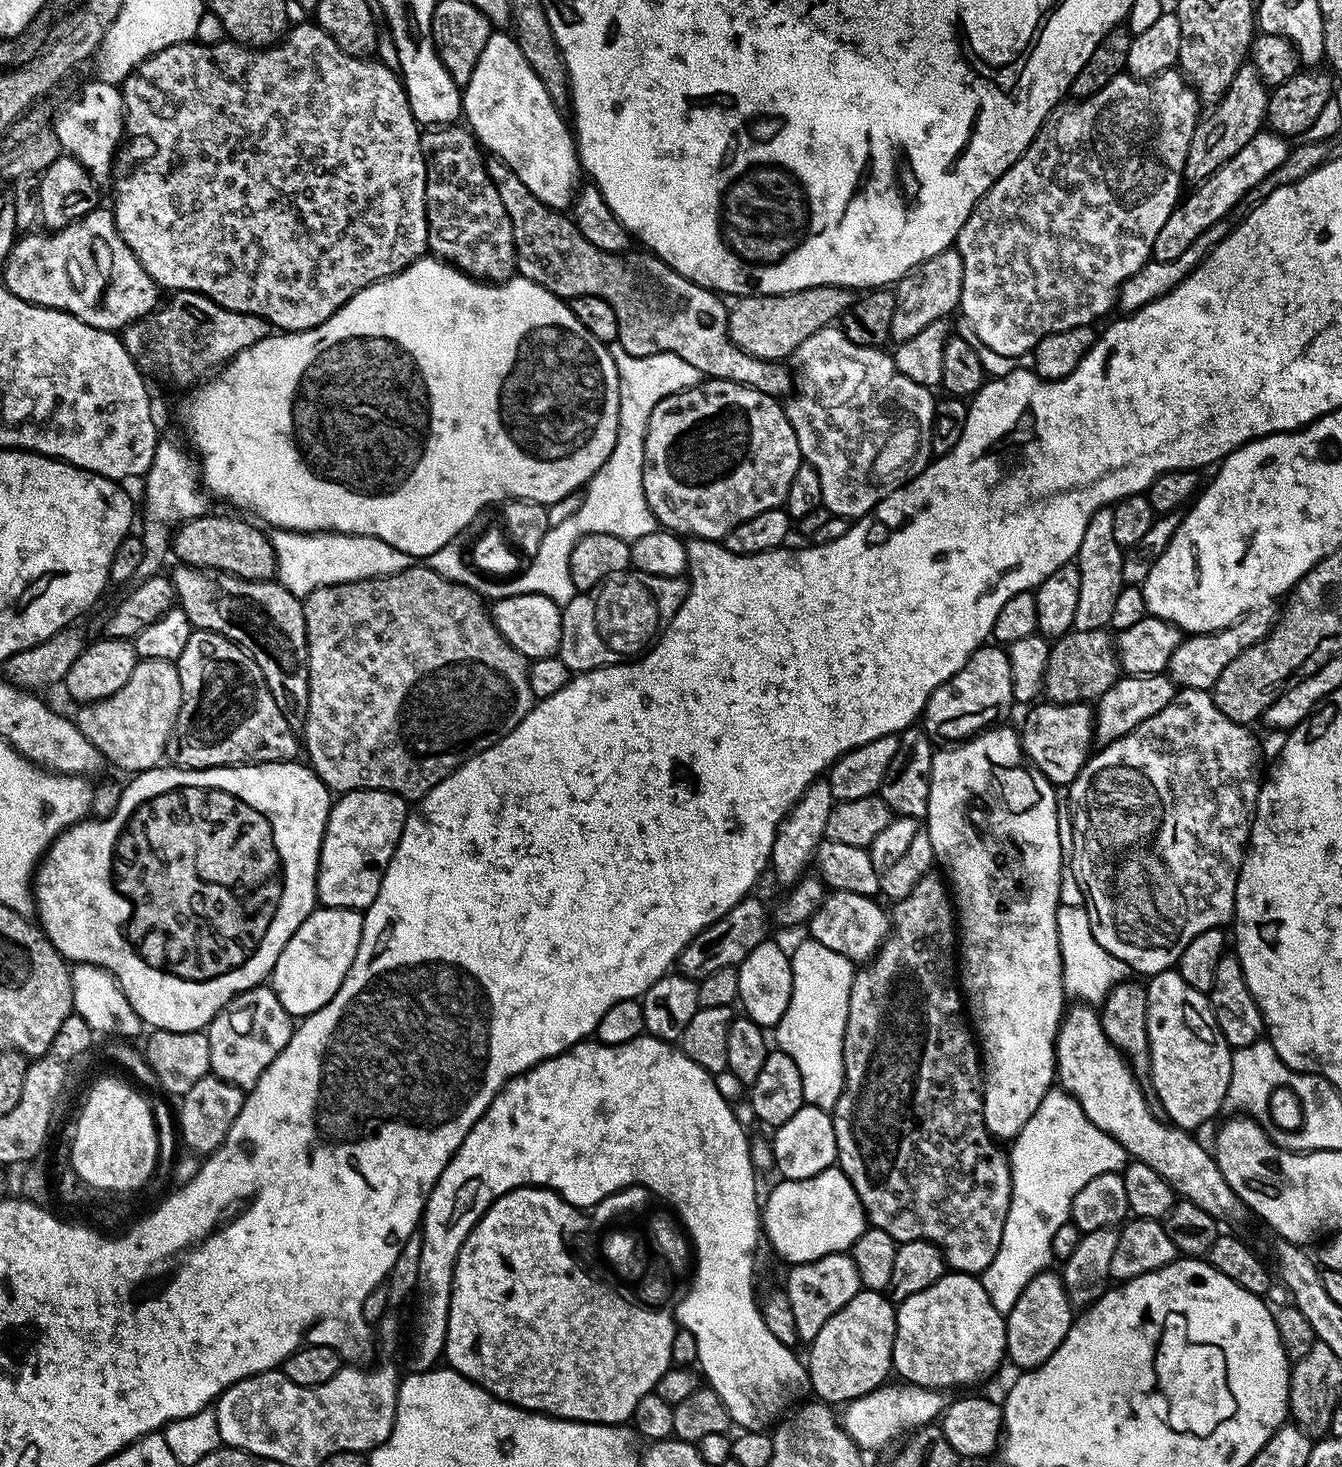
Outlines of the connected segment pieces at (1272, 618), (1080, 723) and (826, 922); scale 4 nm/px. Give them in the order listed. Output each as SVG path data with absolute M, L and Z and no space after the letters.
M1275 607L1259 608L1248 612L1241 620L1220 632L1201 632L1199 634L1188 634L1181 639L1178 650L1170 654L1170 662L1166 669L1167 675L1172 677L1173 684L1180 688L1203 688L1211 690L1218 682L1218 674L1242 654L1250 646L1254 646L1261 638L1272 630L1278 615Z
M1036 702L1027 709L1024 725L1019 725L1020 744L1024 747L1025 757L1031 767L1037 768L1053 786L1068 786L1076 779L1084 768L1090 753L1094 748L1094 708L1091 703L1054 704L1051 702Z
M829 891L822 906L806 925L807 935L817 940L826 950L834 950L853 962L867 962L879 952L890 931L890 916L876 905L870 896L849 892Z

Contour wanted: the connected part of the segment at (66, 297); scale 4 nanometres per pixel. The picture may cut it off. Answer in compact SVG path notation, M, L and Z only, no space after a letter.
M95 208L70 226L44 234L48 236L21 235L2 269L3 287L26 302L69 312L107 332L123 330L155 312L162 289L120 237L115 215L106 208Z

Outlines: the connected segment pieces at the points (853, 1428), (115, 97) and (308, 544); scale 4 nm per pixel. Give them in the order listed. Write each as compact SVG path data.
M907 1382L897 1383L897 1388L881 1386L875 1388L870 1394L866 1394L857 1400L850 1400L842 1408L842 1423L850 1434L850 1438L860 1449L880 1448L899 1428L912 1424L913 1429L924 1427L939 1421L944 1415L945 1408L950 1400L939 1388L920 1388L917 1384Z
M92 78L76 96L56 116L54 131L61 149L67 155L82 162L97 185L111 181L114 176L114 161L118 145L125 139L124 130L124 93L117 85Z
M276 530L271 533L271 538L276 555L275 579L286 590L290 590L290 594L301 598L322 586L398 574L414 564L413 556L373 536L348 536L345 532Z

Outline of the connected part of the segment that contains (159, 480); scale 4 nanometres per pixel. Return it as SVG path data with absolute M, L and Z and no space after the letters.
M157 439L154 462L150 462L150 470L142 478L142 484L144 484L144 532L142 531L144 553L142 562L138 562L137 581L157 575L163 569L160 567L164 564L164 555L166 557L169 555L170 541L177 526L183 524L185 520L192 519L193 516L203 516L209 511L209 497L201 484L202 477L197 457L187 447L185 448L176 440Z

